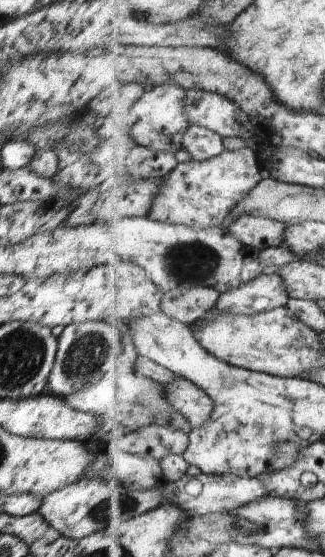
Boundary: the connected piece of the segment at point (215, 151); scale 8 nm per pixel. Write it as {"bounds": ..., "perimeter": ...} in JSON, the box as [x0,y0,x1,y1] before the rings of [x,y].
{"bounds":[182,125,226,161],"perimeter":[[[190,125],[182,136],[183,148],[197,161],[205,161],[226,151],[222,135],[200,125]]]}

